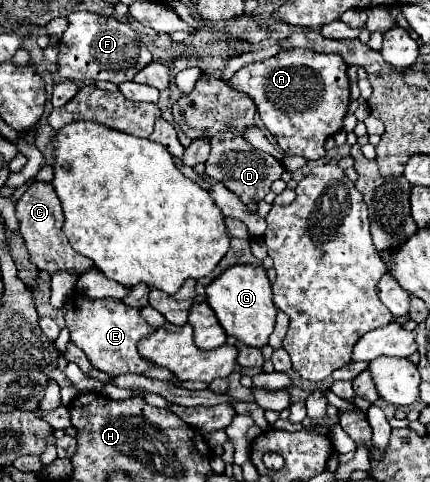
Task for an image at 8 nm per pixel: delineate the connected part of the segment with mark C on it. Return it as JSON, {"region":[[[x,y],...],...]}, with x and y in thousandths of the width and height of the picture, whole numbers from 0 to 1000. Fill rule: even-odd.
{"region":[[[77,378],[67,382],[67,390],[58,394],[58,402],[40,415],[40,452],[49,465],[49,490],[58,494],[63,519],[72,527],[72,544],[91,556],[105,560],[114,568],[128,568],[137,560],[165,560],[179,573],[198,568],[202,560],[216,556],[216,544],[207,544],[207,535],[179,527],[151,485],[142,481],[147,473],[147,436],[142,436],[142,419],[128,402],[128,390],[119,378]]]}

